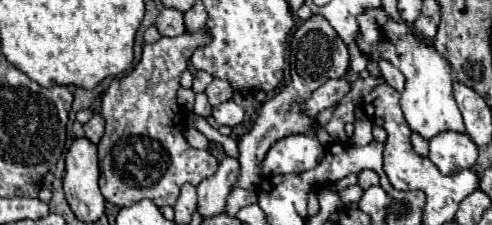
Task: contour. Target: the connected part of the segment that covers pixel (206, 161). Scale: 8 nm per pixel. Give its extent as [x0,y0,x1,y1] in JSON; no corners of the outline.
[98,26,218,208]

